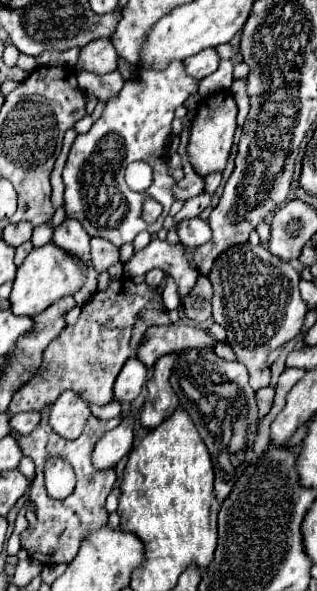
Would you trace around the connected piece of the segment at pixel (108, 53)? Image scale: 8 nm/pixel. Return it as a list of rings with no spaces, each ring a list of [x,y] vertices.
[[[95,39],[87,43],[85,47],[81,47],[77,67],[91,71],[95,75],[117,71],[117,53],[115,53],[113,43],[107,39]]]

